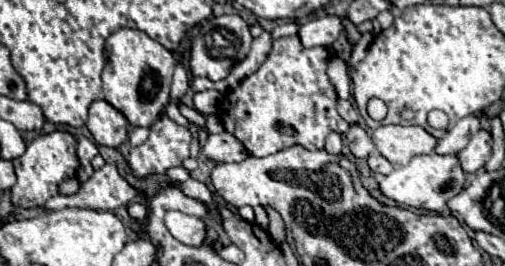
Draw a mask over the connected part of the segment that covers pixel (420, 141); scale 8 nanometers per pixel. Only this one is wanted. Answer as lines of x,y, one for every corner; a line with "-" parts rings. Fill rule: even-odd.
379,126
373,132
373,144
395,166
405,166
417,154
431,154
437,138
421,126

